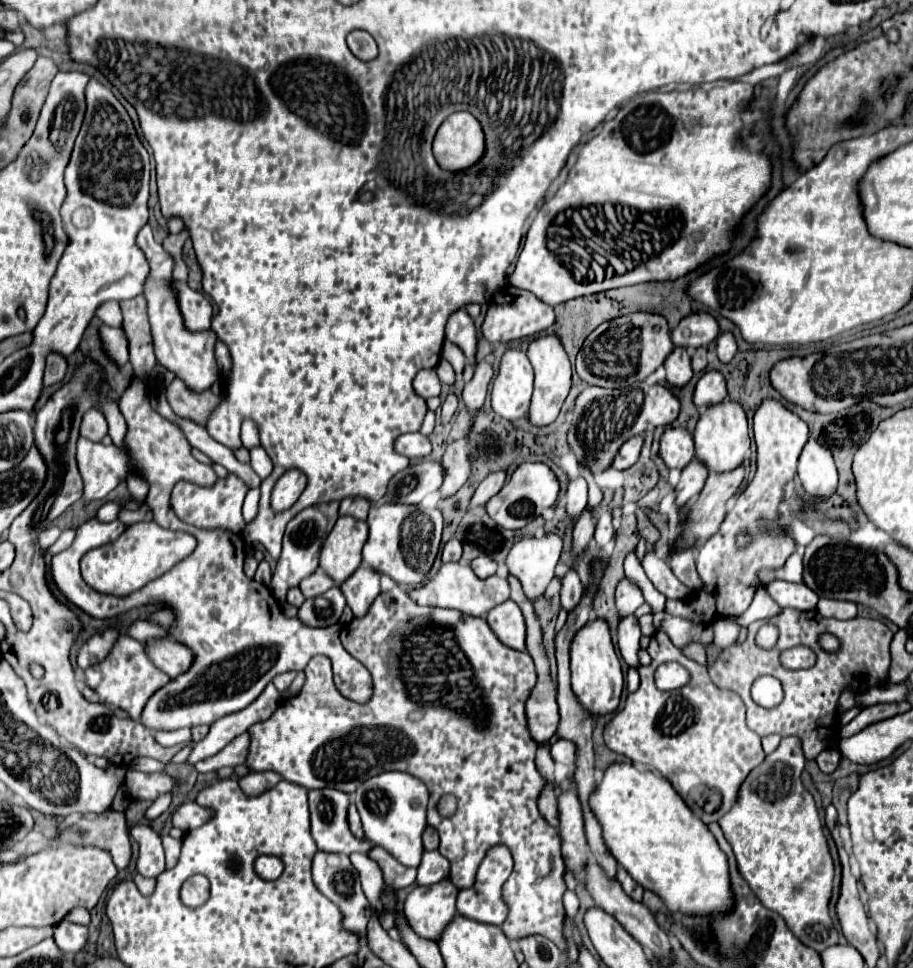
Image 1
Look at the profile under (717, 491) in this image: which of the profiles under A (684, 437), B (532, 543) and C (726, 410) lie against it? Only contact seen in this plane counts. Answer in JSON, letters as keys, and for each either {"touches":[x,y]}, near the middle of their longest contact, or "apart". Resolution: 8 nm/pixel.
{"A":"apart","B":"apart","C":{"touches":[725,470]}}

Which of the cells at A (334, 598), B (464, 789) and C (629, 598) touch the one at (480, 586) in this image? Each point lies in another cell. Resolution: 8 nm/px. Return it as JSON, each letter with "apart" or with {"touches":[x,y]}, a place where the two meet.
{"A":"apart","B":{"touches":[446,607]},"C":"apart"}

